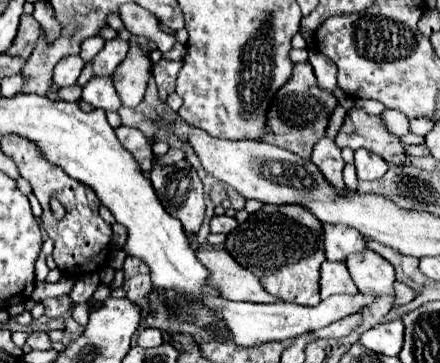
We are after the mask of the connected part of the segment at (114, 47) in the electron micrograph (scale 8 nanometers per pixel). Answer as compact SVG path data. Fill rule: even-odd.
M121 38L105 40L103 48L93 58L95 76L111 76L115 72L115 68L123 62L127 50L129 50L129 44L125 40L121 40Z

